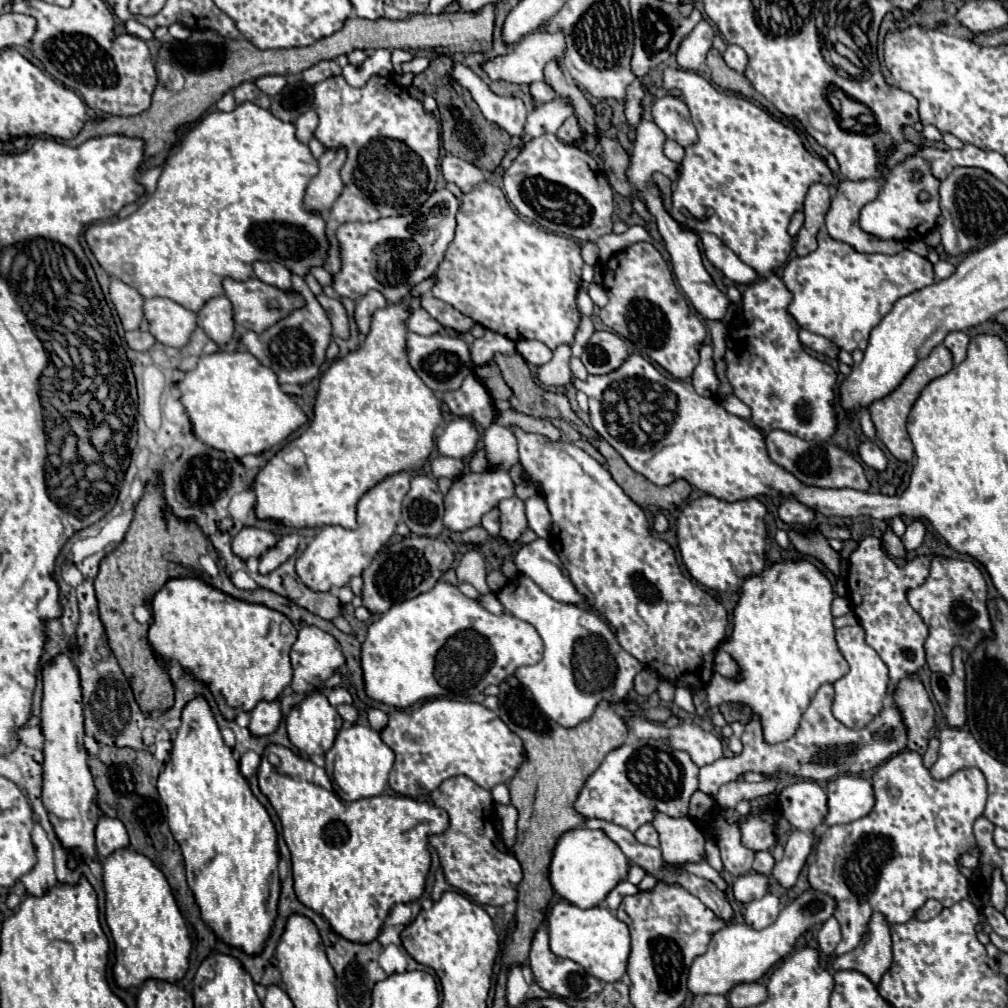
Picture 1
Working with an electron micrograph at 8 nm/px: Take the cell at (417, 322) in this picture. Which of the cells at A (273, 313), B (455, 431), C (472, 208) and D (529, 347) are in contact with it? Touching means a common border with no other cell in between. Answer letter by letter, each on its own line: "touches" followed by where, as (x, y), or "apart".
A: apart
B: apart
C: apart
D: apart

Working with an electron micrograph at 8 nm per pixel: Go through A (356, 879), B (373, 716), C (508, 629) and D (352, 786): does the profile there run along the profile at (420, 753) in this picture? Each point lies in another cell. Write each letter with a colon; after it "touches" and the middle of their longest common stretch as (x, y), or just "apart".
A: touches (408, 796)
B: touches (386, 723)
C: touches (446, 697)
D: touches (394, 758)

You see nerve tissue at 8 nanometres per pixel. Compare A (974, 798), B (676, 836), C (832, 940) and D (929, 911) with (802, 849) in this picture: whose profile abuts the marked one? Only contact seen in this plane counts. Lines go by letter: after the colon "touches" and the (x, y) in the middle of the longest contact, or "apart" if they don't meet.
A: touches (814, 845)
B: apart
C: apart
D: apart

